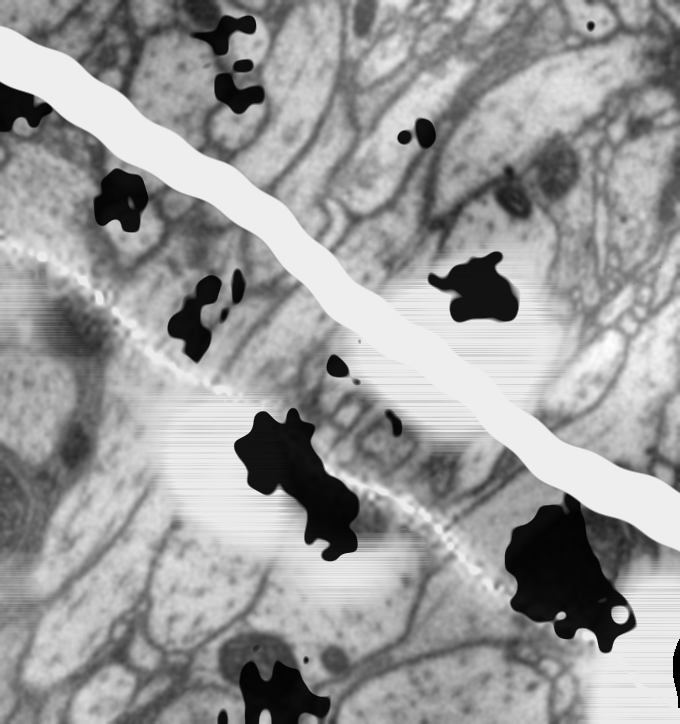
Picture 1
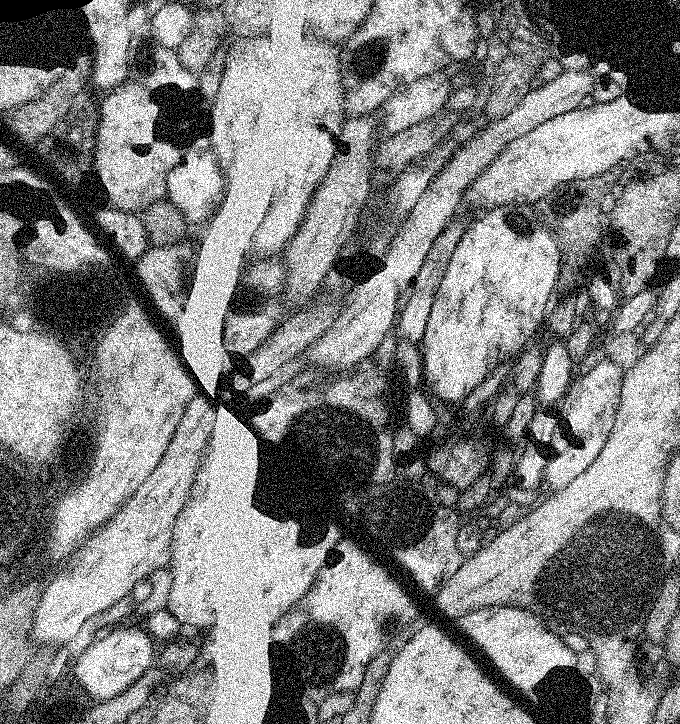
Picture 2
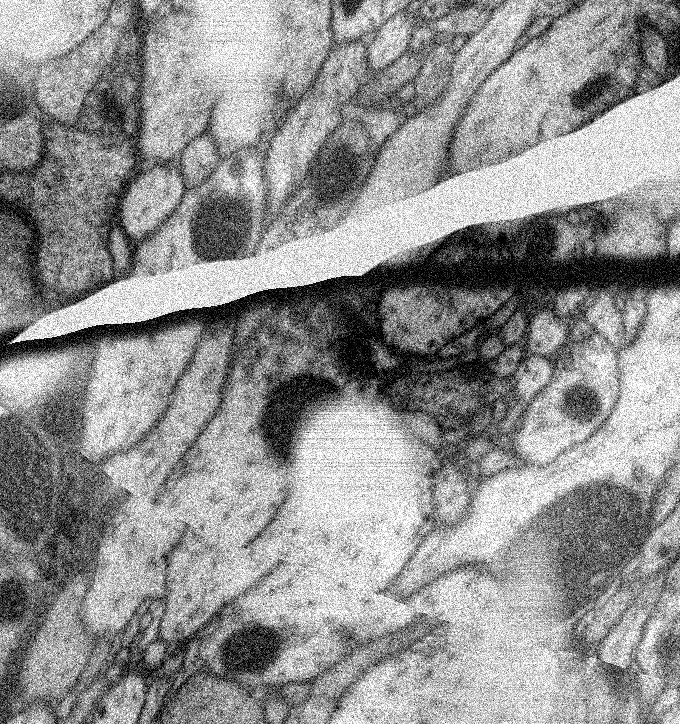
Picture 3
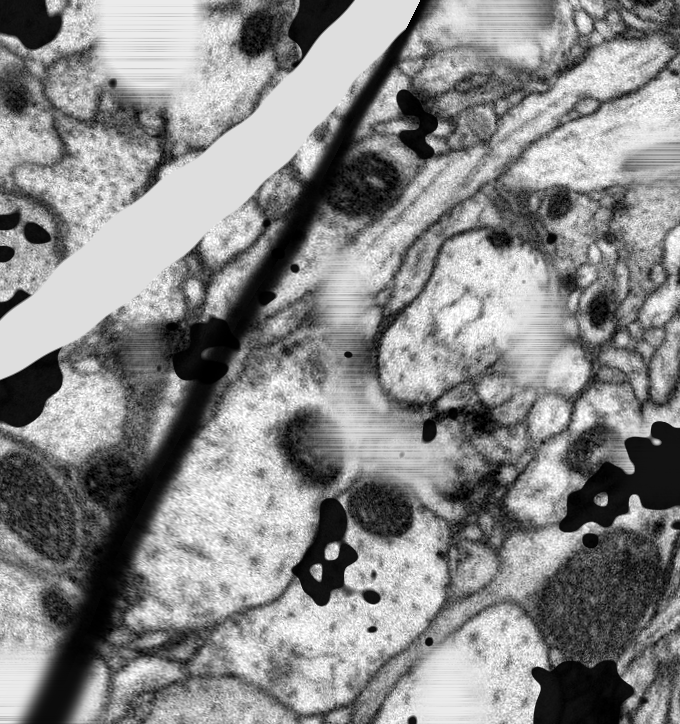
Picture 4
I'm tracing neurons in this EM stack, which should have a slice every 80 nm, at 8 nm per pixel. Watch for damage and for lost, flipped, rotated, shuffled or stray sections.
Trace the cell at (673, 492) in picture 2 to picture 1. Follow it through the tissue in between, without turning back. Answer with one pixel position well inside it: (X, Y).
(678, 417)

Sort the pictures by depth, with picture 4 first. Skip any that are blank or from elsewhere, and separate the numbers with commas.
4, 3, 2, 1

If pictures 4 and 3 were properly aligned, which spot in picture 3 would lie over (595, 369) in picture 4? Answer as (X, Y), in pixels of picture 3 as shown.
(574, 326)

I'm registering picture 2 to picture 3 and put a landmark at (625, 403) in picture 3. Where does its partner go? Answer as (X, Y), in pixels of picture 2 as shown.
(622, 434)

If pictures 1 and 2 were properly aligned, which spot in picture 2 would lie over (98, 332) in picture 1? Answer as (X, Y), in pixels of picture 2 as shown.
(82, 311)

